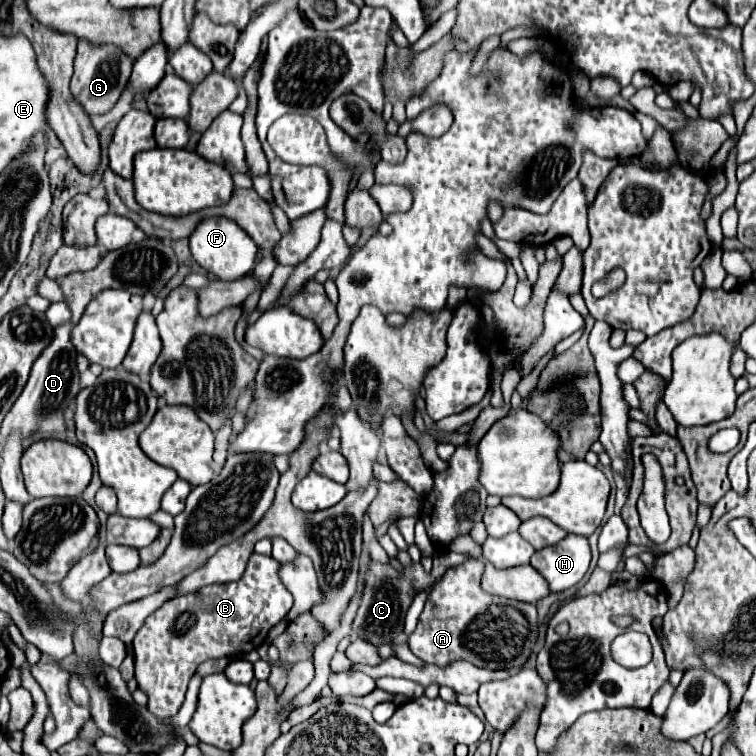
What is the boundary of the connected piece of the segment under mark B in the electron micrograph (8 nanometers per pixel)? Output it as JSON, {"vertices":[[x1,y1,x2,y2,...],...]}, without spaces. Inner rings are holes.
{"vertices":[[253,552,245,574,237,582,211,584,189,596,171,598,145,620,145,624,135,634,135,640,133,640,135,680,137,680,139,690,143,690,149,698,147,708,151,714,155,714,159,720,165,720,179,712,179,708,185,700,187,684,201,662,205,662,209,658,247,654,263,644,269,628,275,626,291,610,291,604,293,604,293,598,291,598,289,590,283,586,283,582,279,580,277,570,279,570,279,562,273,560,273,556,263,556,263,554]]}

